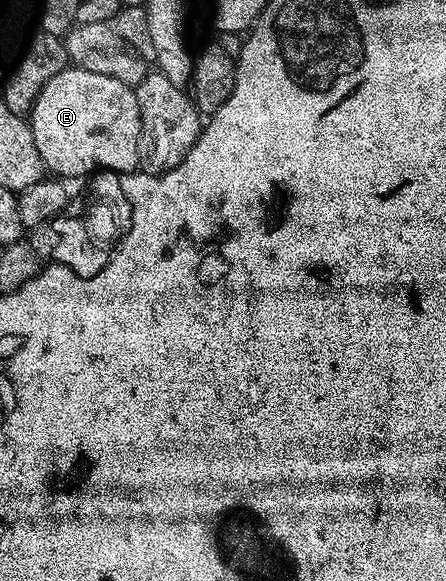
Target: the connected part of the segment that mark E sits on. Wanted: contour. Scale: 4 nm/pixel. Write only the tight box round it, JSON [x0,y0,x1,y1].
[30,66,140,178]

